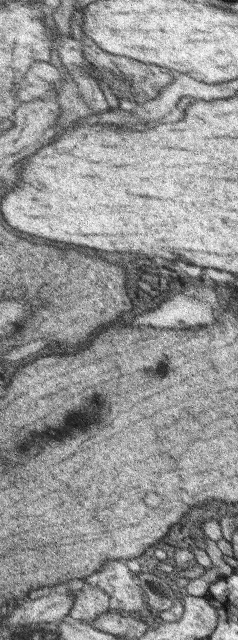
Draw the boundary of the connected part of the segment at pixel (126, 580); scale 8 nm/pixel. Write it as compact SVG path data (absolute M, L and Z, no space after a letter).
M108 559L96 574L96 586L110 595L111 612L134 615L146 605L144 591L138 586L136 574L129 571L125 560Z

